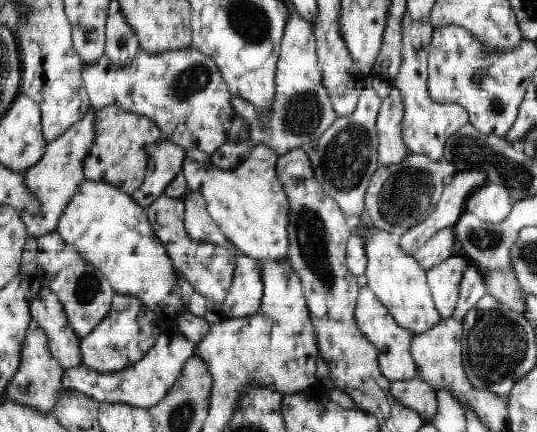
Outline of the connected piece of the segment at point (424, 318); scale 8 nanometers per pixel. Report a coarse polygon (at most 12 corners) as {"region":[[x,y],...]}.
{"region":[[388,231],[366,238],[368,286],[419,336],[444,318],[426,270]]}

